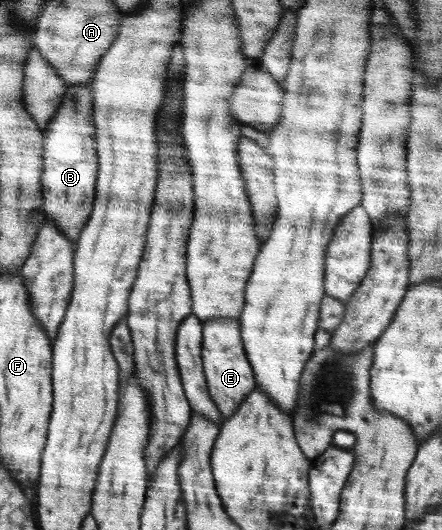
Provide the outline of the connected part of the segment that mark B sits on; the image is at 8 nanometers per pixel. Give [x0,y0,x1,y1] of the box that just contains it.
[43,83,100,243]

